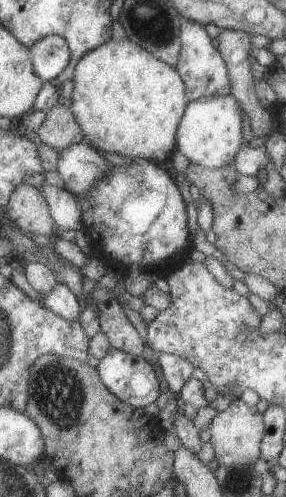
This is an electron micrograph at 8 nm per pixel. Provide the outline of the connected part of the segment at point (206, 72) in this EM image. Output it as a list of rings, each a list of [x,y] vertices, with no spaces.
[[[181,19],[181,53],[177,67],[178,74],[185,84],[185,95],[189,102],[211,97],[226,96],[231,93],[231,82],[226,61],[222,58],[219,49],[212,45],[212,39],[206,33],[205,26]]]

